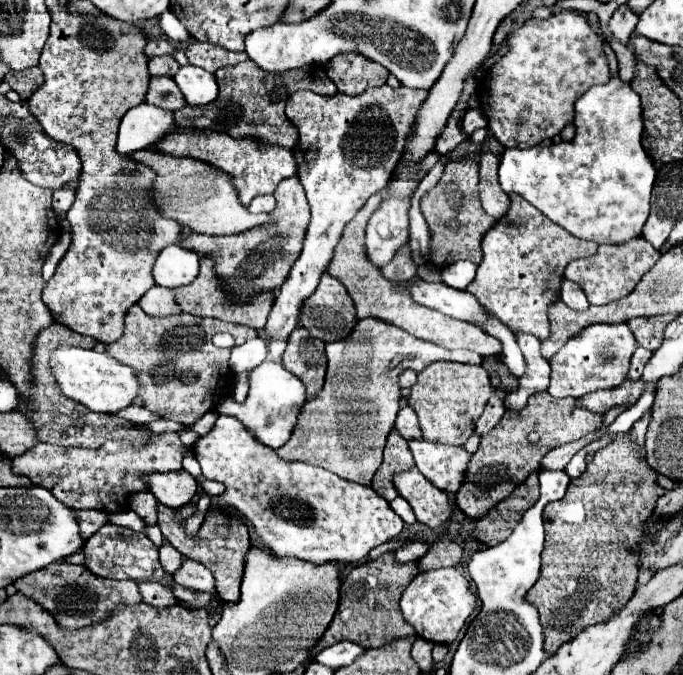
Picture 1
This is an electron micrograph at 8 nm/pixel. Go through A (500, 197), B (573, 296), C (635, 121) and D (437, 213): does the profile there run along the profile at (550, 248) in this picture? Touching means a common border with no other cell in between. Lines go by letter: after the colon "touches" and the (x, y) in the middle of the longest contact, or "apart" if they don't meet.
A: touches (507, 210)
B: touches (560, 287)
C: touches (553, 221)
D: touches (481, 240)

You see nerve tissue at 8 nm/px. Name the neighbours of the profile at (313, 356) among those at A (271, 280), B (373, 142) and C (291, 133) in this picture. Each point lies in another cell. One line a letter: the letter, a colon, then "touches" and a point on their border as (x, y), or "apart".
A: apart
B: touches (291, 332)
C: apart

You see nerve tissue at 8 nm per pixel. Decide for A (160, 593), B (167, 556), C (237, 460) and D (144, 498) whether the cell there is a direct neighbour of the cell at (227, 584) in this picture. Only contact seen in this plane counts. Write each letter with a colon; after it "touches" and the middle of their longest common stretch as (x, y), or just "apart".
A: apart
B: touches (175, 548)
C: touches (240, 520)
D: touches (158, 514)

